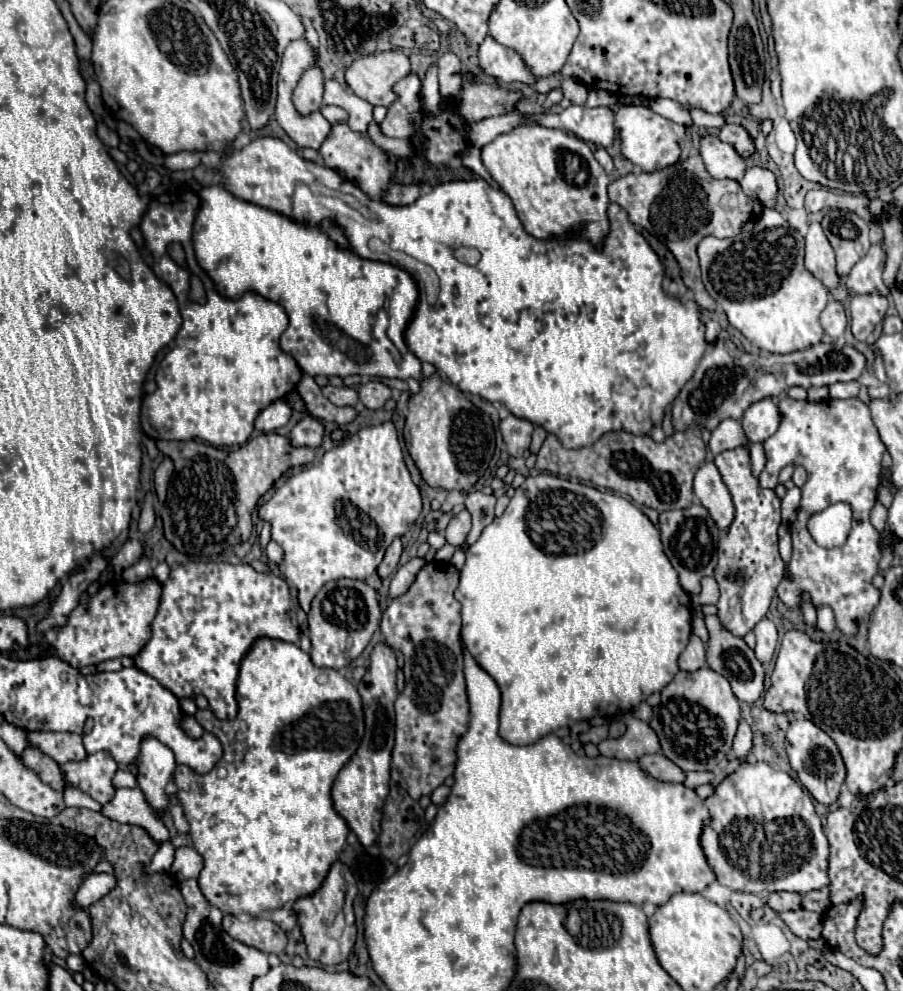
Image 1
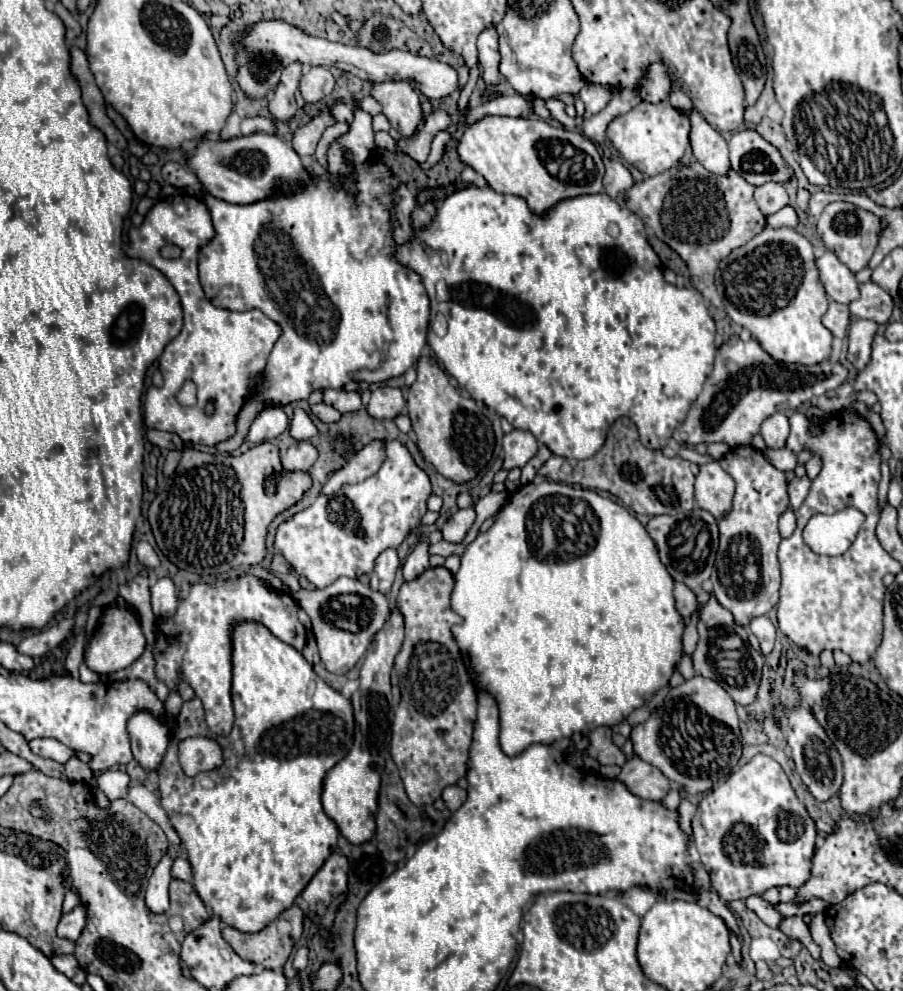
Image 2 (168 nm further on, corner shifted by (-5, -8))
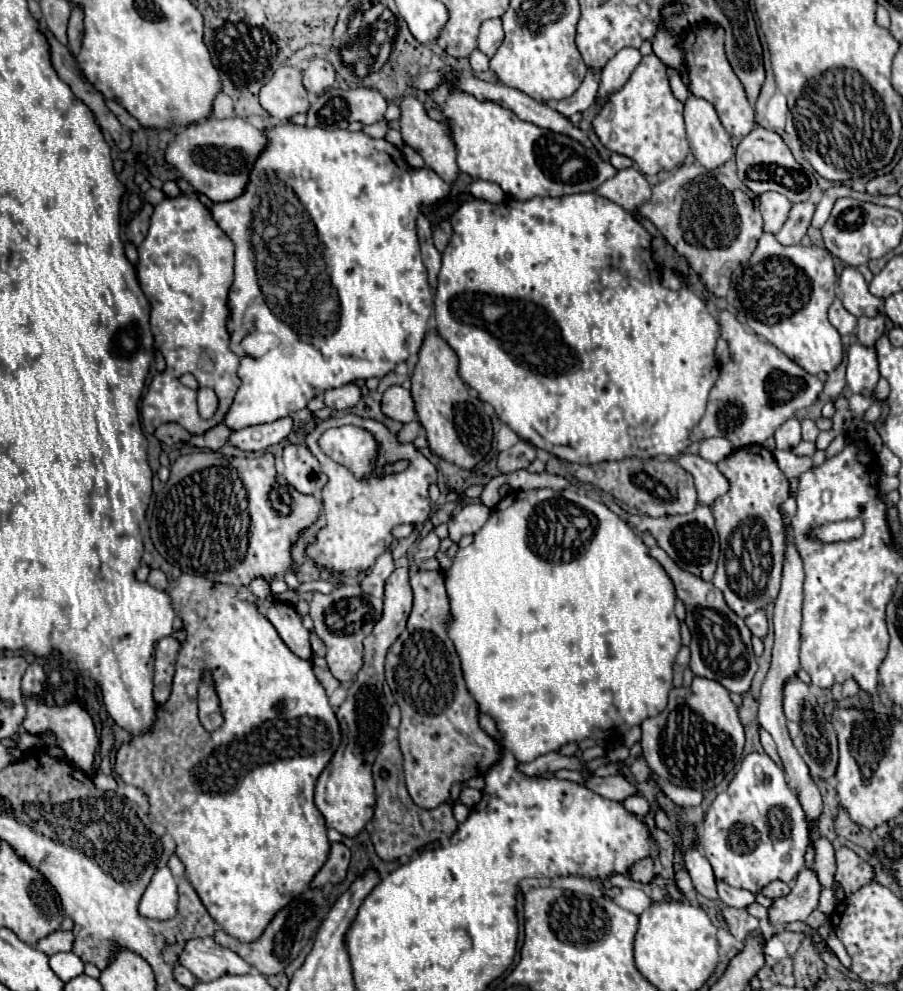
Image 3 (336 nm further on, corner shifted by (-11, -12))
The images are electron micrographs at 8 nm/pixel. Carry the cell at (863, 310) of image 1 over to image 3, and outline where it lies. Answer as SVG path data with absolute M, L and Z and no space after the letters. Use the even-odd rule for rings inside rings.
M854 342L847 351L846 382L854 394L868 394L880 378L876 350Z

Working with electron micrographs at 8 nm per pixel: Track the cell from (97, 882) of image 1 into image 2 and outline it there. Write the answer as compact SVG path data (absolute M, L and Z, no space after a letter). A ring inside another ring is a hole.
M82 902L82 904L78 904L70 914L64 914L64 916L62 916L62 920L60 920L58 928L56 928L58 936L74 942L74 940L82 934L84 926L86 926L86 918L88 918L88 908L86 908L86 904Z

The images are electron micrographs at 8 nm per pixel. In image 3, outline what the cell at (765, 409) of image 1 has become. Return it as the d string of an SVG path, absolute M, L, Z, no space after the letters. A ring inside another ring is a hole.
M788 418L776 432L776 448L778 450L792 450L800 442L800 422L796 418Z

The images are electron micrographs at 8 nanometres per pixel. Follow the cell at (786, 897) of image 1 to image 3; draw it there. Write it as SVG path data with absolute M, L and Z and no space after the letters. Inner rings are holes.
M780 880L770 882L766 888L762 888L762 894L766 898L772 898L772 900L778 900L780 896L788 896L788 892L790 892L790 886L786 882L780 882Z

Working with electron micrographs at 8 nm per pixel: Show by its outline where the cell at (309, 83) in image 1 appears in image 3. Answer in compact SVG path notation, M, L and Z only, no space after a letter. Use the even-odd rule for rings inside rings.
M314 58L312 64L308 66L308 70L304 70L304 88L310 94L324 94L332 84L334 84L334 68L330 62L322 60L322 58Z

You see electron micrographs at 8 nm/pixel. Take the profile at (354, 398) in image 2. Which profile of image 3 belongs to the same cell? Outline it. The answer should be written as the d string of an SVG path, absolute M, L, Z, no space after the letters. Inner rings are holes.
M346 384L340 388L328 390L324 392L324 402L328 408L332 408L334 404L336 410L348 410L360 402L360 388L356 384Z

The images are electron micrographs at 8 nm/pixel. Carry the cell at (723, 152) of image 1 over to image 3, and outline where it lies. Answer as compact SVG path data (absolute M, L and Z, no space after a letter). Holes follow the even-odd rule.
M690 96L684 104L684 122L690 150L704 168L720 168L734 156L730 136L710 102Z

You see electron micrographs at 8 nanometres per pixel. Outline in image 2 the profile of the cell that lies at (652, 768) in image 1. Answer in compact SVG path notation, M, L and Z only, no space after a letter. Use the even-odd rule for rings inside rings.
M638 756L630 758L630 764L622 768L616 780L644 800L662 800L670 790L670 780L666 780L658 768L646 764Z

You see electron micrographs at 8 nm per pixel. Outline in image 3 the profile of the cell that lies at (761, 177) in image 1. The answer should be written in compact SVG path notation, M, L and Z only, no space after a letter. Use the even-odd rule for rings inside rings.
M764 192L760 196L760 212L764 218L764 232L776 234L782 228L790 208L792 208L792 204L784 194Z

